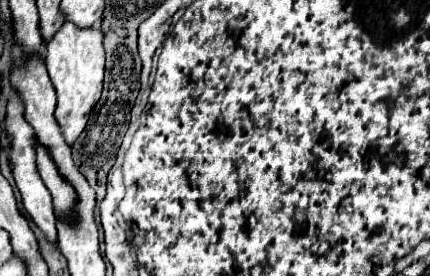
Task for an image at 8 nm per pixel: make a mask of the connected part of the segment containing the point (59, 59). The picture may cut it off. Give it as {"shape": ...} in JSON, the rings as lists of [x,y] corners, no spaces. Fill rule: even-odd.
{"shape":[[[64,23],[58,33],[48,41],[48,51],[44,57],[48,75],[54,83],[58,95],[56,121],[62,127],[62,135],[66,143],[74,143],[78,135],[84,131],[90,111],[100,99],[102,81],[104,81],[104,33],[100,27],[80,29],[74,23]]]}

